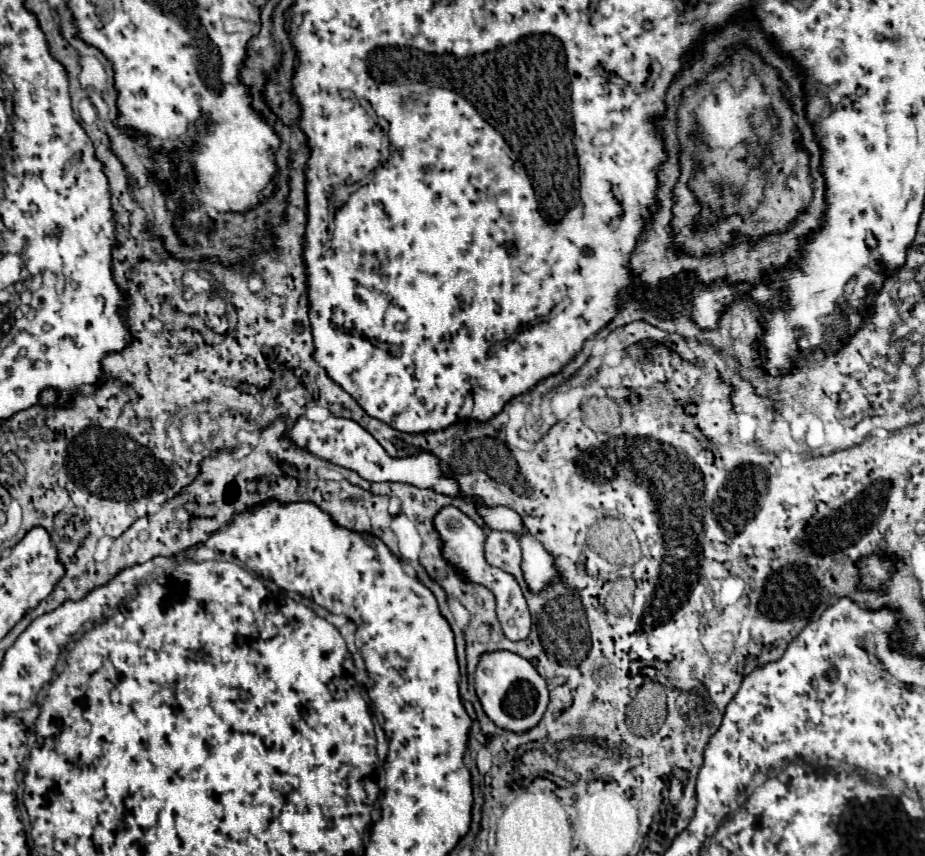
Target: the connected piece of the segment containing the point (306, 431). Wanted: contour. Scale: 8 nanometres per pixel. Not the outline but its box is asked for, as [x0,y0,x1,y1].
[286,416,468,498]

